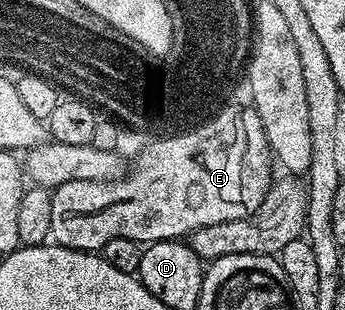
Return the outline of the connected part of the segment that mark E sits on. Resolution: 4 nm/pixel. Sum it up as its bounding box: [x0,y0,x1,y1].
[49,107,272,253]

